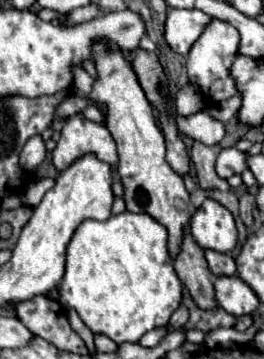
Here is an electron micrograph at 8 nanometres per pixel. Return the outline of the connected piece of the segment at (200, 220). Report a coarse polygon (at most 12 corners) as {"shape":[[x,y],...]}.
{"shape":[[206,198],[190,232],[204,250],[232,252],[238,240],[232,214]]}

